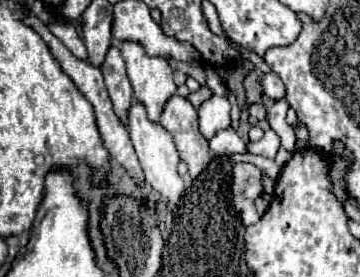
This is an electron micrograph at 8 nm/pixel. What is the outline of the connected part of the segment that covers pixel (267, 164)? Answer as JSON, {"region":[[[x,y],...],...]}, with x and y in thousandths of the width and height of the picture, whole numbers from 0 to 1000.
{"region":[[[692,549],[681,556],[633,556],[636,574],[650,588],[686,585],[700,588],[733,617],[758,653],[767,653],[772,628],[778,628],[781,606],[764,588],[761,578],[725,567],[717,560],[703,560]]]}

